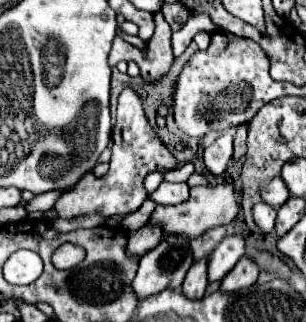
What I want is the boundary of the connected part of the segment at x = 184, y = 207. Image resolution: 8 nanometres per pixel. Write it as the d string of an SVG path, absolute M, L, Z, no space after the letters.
M223 183L217 187L193 187L191 197L179 205L157 205L147 223L159 223L159 227L163 227L163 237L179 233L187 235L189 239L197 239L199 235L203 235L203 231L229 225L237 217L237 211L239 211L237 191L233 185Z

